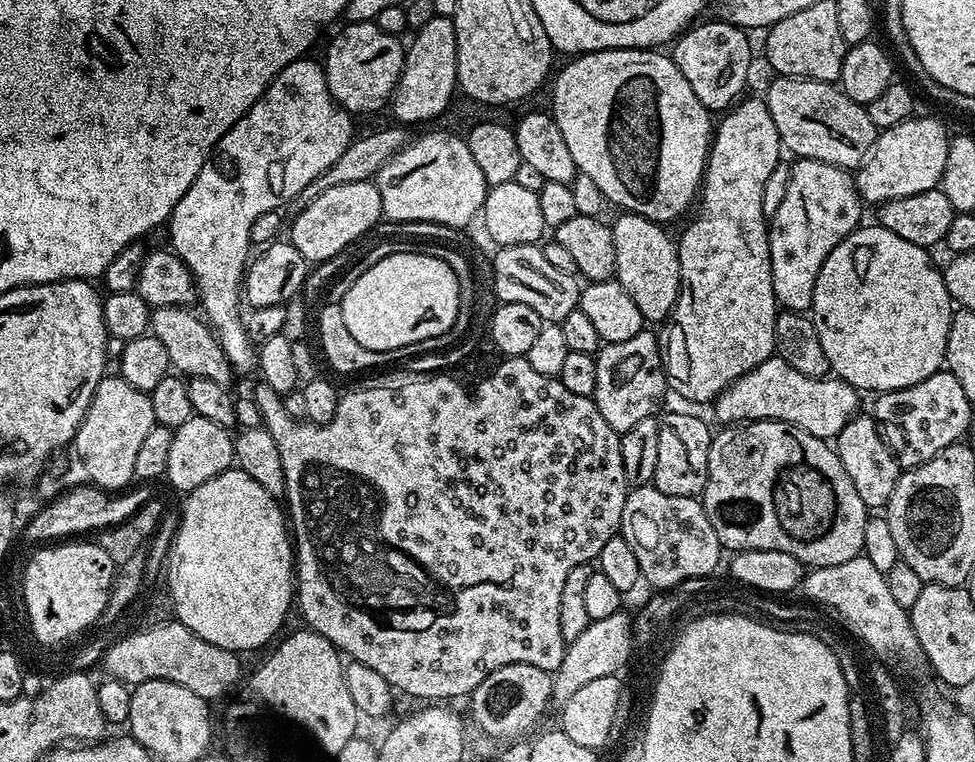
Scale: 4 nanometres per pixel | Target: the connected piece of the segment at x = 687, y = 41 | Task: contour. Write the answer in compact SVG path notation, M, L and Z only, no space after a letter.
M719 18L711 19L705 24L697 23L689 27L671 45L670 55L678 70L682 70L682 78L690 82L690 90L698 94L698 102L702 102L704 108L727 109L741 95L739 92L748 80L748 71L752 68L752 44L748 41L749 33L745 29Z

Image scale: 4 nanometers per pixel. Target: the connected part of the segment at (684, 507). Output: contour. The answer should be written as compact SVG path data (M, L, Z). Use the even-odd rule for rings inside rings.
M651 486L631 489L626 498L626 506L622 506L619 535L630 542L630 550L634 550L634 558L638 558L638 570L643 583L648 583L654 588L652 590L674 589L687 579L707 578L720 564L722 549L718 534L714 534L714 526L710 526L710 518L706 518L703 503L695 496L662 494L662 490Z

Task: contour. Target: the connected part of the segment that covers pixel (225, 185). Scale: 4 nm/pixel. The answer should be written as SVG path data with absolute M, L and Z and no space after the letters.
M308 59L295 60L282 69L272 79L260 101L218 141L216 151L202 166L190 190L182 194L166 224L168 236L172 239L171 251L179 256L184 267L191 270L192 278L196 281L198 304L204 307L203 319L215 332L224 357L237 373L256 368L258 351L257 345L247 334L245 313L240 313L244 274L250 263L248 248L253 247L250 228L254 222L258 222L258 218L262 218L262 214L283 209L314 178L330 169L354 139L353 117L334 103L323 67L317 61L315 64Z

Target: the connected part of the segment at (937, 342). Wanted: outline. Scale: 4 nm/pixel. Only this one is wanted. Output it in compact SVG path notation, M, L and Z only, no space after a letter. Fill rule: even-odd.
M872 222L869 228L864 227L857 227L856 231L851 232L841 244L834 246L834 250L830 250L830 258L826 258L826 262L822 262L822 270L818 270L818 282L814 286L810 317L818 332L818 338L822 341L822 350L826 353L829 369L839 379L844 380L861 393L879 394L909 388L941 371L942 365L945 363L946 342L950 338L954 301L946 290L943 271L939 267L936 269L932 265L931 258L928 257L931 256L929 249L914 246L914 242L906 242L906 238L898 238L898 234L890 234L890 230L880 227L879 223Z

